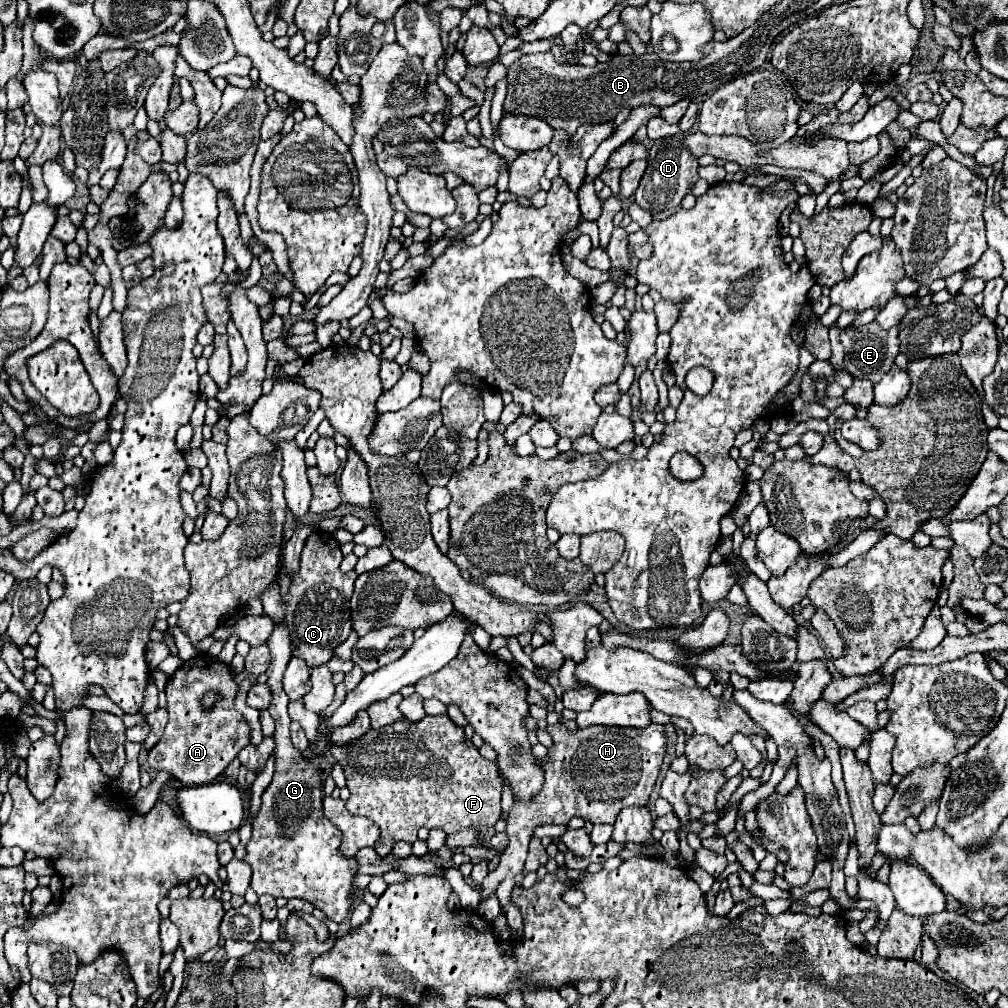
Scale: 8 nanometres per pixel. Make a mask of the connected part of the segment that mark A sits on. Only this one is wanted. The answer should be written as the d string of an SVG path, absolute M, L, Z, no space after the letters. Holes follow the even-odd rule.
M209 654L195 656L185 662L167 682L167 726L161 740L147 750L147 762L157 772L175 776L185 786L209 784L225 772L237 752L249 742L249 726L243 716L233 708L233 698L239 684L233 680L231 670L219 658ZM205 692L217 692L219 700L213 708L205 708L201 698Z

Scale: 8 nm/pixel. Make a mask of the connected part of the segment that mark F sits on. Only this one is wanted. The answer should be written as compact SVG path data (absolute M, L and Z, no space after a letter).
M447 714L425 716L417 724L401 718L383 730L369 730L365 736L347 746L333 744L331 754L347 776L347 788L351 790L347 810L353 814L371 816L371 820L381 828L381 840L375 844L375 852L379 856L387 856L393 844L399 840L415 842L417 830L421 826L427 830L443 828L447 836L459 830L475 830L479 840L483 840L487 830L501 818L503 782L499 778L497 764L485 760L477 746L465 738L463 728L455 726Z

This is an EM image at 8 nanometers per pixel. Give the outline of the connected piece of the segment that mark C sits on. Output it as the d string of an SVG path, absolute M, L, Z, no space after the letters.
M323 530L313 532L301 552L301 570L293 578L287 596L279 594L277 581L259 597L264 612L275 622L284 622L291 630L293 656L303 658L309 668L325 664L333 656L333 648L341 644L351 632L351 610L349 600L353 594L355 572L343 574L339 564L343 554L337 540Z

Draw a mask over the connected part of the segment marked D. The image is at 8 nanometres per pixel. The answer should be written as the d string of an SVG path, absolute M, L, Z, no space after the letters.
M677 134L671 138L659 138L649 148L647 172L643 174L643 180L635 190L633 198L647 212L661 212L665 208L679 206L683 196L691 192L697 180L699 180L699 160L691 156L691 150L685 146L685 136Z

